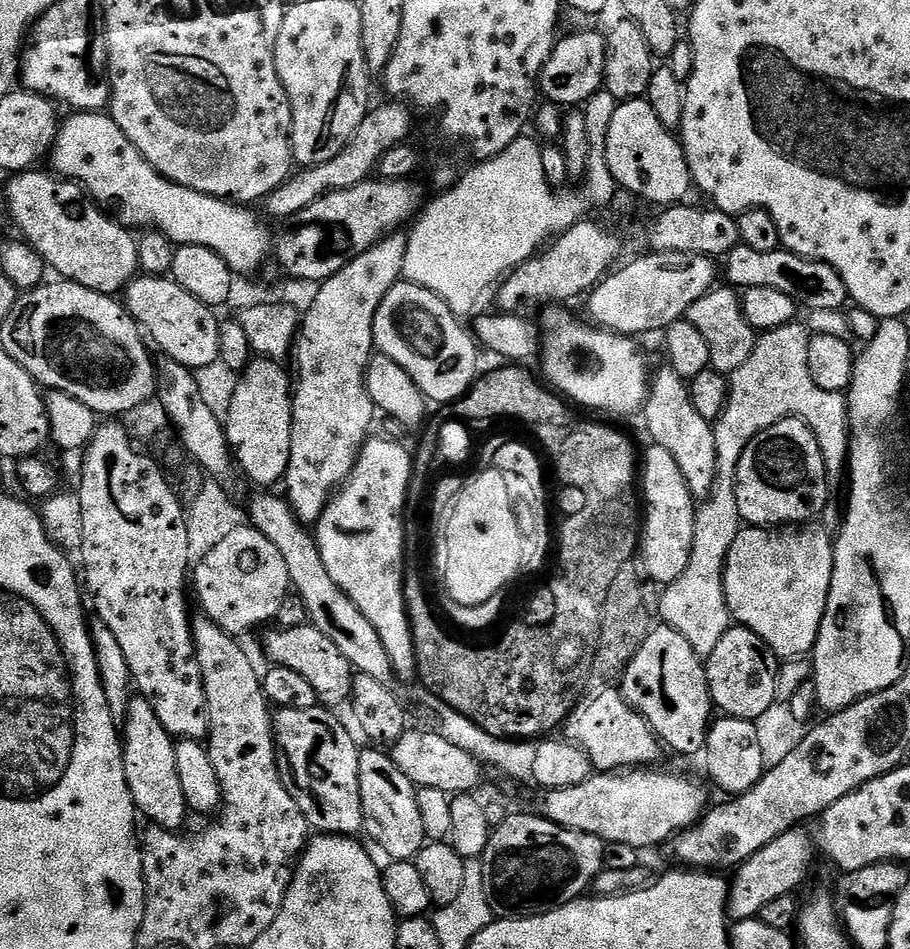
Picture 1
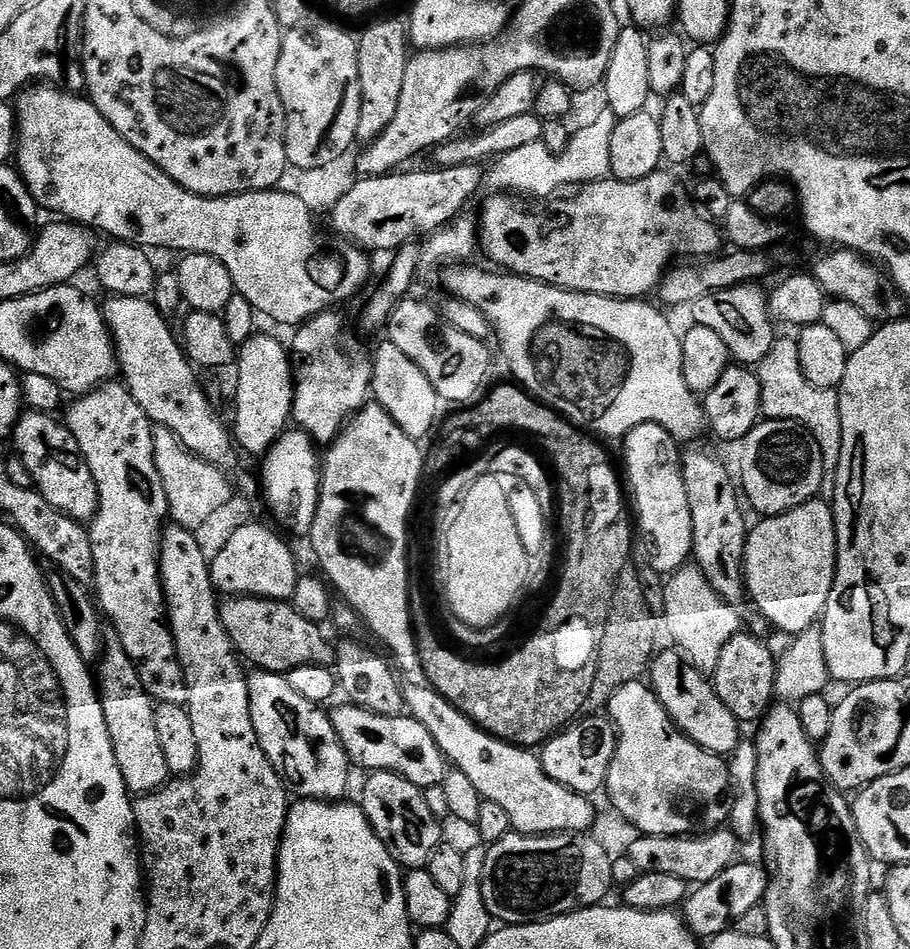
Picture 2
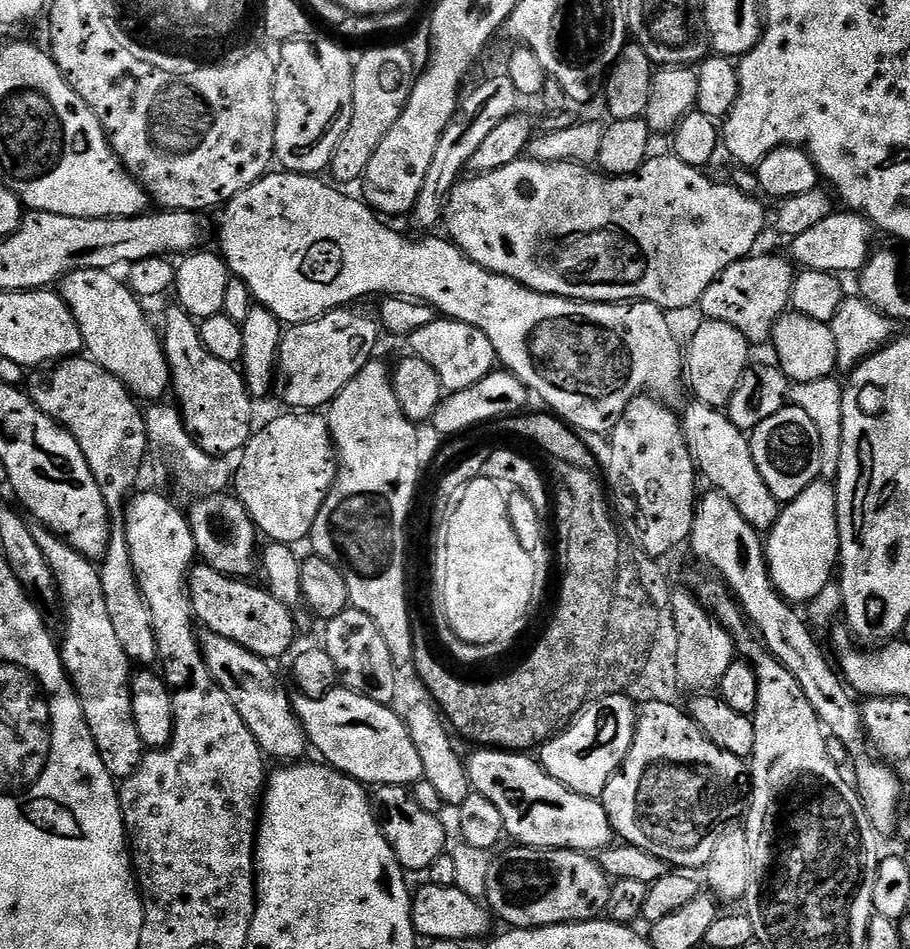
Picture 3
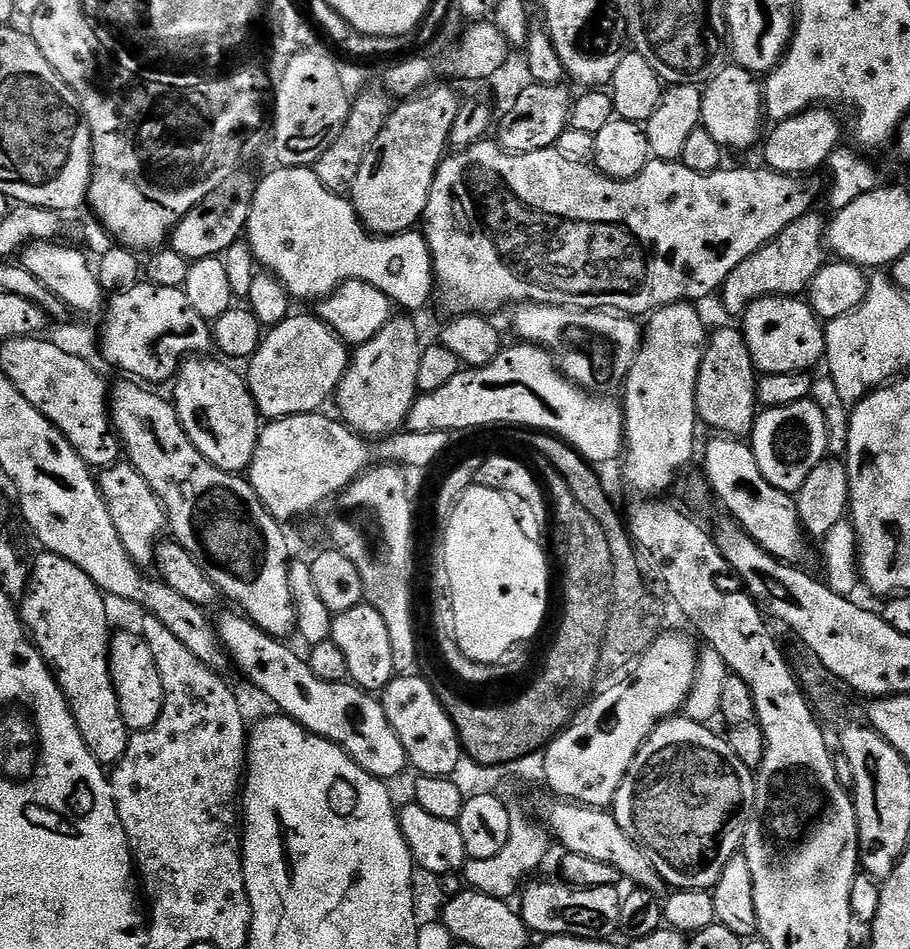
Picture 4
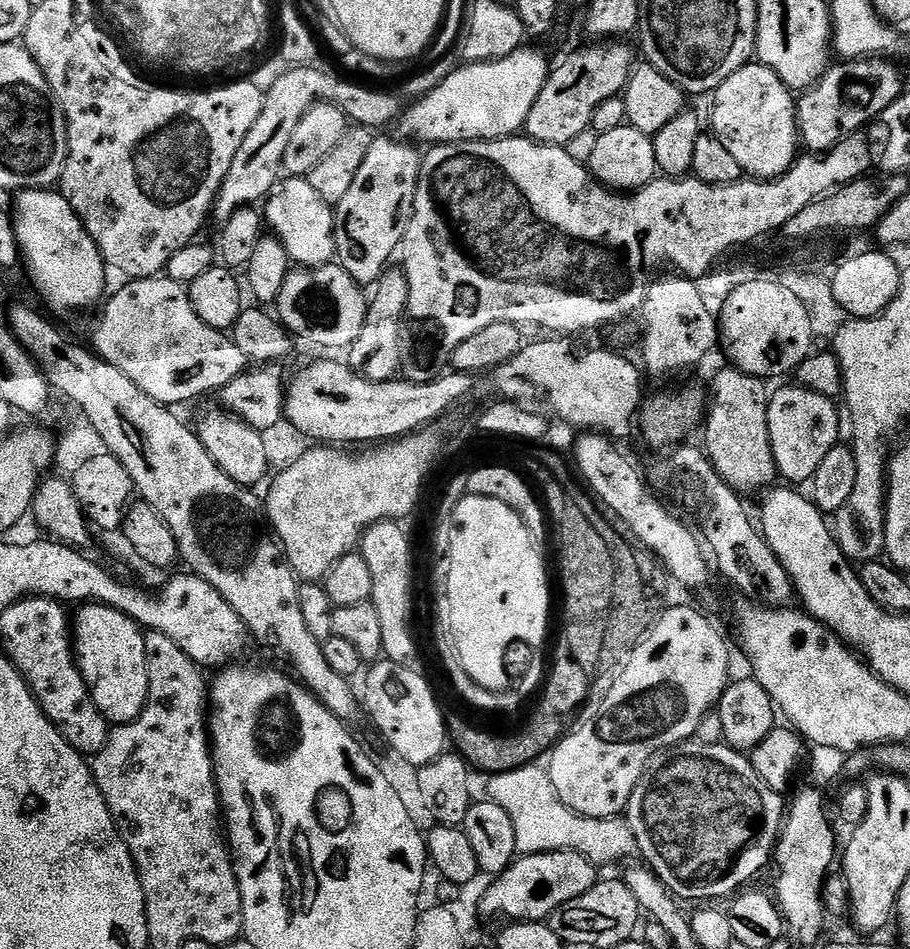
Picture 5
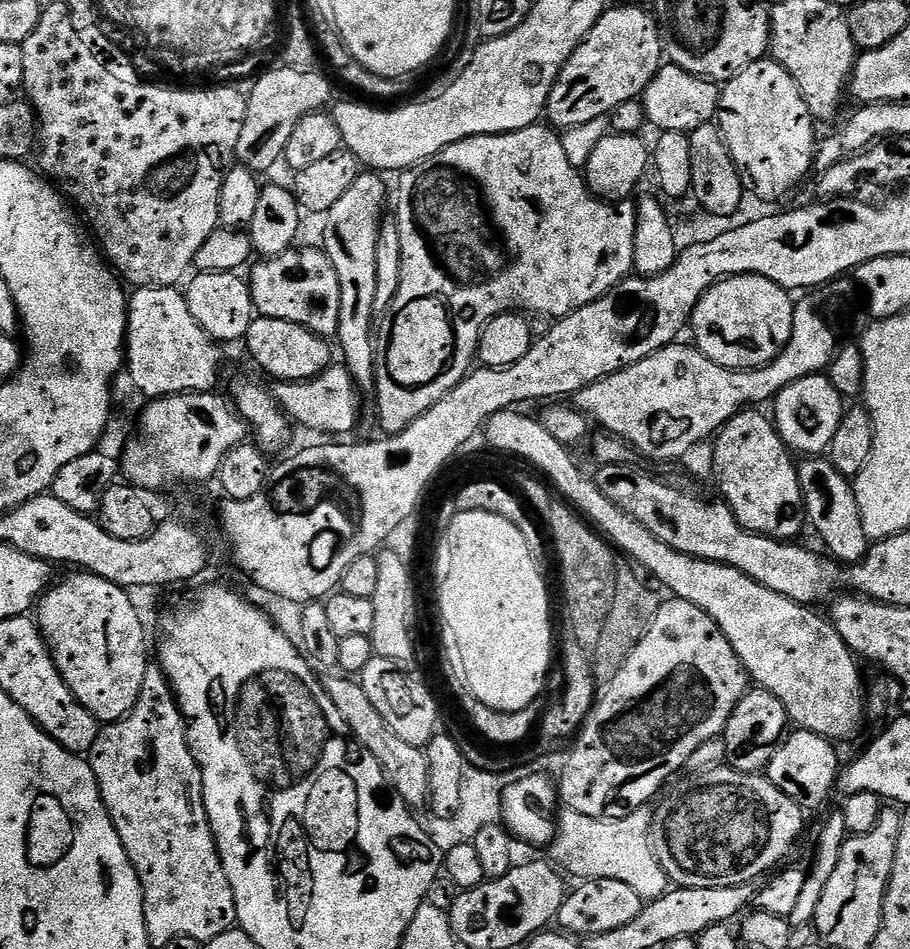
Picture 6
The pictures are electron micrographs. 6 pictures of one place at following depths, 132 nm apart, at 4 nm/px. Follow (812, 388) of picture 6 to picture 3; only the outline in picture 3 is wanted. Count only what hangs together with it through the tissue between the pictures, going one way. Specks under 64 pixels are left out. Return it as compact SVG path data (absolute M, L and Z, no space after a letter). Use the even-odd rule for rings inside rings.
M785 406L766 418L750 434L754 466L758 466L758 474L762 474L762 482L774 494L774 498L787 502L798 498L806 486L810 486L820 474L820 439L818 426L810 422L806 410L795 406Z

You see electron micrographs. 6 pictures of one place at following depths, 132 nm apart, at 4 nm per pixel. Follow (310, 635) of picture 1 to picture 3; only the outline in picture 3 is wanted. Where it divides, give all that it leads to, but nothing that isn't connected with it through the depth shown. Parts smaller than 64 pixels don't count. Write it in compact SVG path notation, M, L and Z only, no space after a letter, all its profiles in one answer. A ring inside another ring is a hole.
M203 562L193 564L192 572L188 576L193 617L201 625L204 623L203 627L207 631L222 634L222 638L230 638L230 642L246 646L246 650L258 654L264 660L276 662L279 656L287 657L293 651L292 643L296 640L293 609L278 602L278 598L274 598L267 587L255 588L248 583L252 582L222 574L209 564Z

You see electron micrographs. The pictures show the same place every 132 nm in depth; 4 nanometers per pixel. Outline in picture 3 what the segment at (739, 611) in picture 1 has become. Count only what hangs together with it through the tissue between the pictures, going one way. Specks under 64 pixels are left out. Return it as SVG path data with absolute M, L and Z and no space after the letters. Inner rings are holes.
M817 478L798 498L787 501L781 507L780 517L774 526L767 529L764 557L768 559L768 573L772 586L785 600L796 606L807 605L808 601L822 593L822 588L834 580L840 559L840 535L838 534L838 502L835 483Z

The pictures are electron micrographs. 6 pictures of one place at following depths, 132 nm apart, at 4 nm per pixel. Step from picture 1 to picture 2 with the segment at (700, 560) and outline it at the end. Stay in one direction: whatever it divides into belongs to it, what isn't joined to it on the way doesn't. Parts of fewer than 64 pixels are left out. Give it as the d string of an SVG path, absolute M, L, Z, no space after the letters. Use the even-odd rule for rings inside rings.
M777 339L770 354L758 365L762 400L760 407L769 420L794 420L805 429L818 449L823 467L835 470L842 450L842 418L840 417L840 398L831 388L815 388L800 370L797 360L795 339ZM689 562L684 567L671 573L667 577L668 585L664 588L664 616L662 612L662 624L668 627L668 632L672 635L672 640L677 649L682 653L683 659L687 661L691 667L697 668L699 672L711 674L718 666L718 658L722 654L722 649L726 647L726 642L730 642L730 638L741 635L740 616L733 605L727 604L719 594L714 590L714 586L710 586L710 582L706 582L706 578L702 574L702 570L696 567L695 563Z

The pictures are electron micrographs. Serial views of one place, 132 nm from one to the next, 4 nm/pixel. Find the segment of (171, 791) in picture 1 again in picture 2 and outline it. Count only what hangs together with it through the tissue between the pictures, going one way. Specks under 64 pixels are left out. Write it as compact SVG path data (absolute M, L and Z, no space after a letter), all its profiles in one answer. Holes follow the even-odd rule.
M110 626L105 627L104 630L104 654L99 661L99 668L98 691L102 702L102 714L106 720L106 730L110 734L110 742L114 746L114 758L118 758L118 770L122 770L122 778L126 782L129 793L156 792L168 783L170 773L166 766L166 757L162 754L158 730L154 727L154 701L142 686L142 678L138 678L138 670L134 666L134 662L130 662L118 634Z

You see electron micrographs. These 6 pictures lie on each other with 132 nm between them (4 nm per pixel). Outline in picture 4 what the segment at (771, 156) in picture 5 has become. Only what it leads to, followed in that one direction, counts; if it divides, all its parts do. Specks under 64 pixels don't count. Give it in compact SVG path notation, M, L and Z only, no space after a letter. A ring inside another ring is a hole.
M726 66L703 89L702 127L725 150L752 148L761 143L760 127L766 124L762 84L753 73L739 66Z

